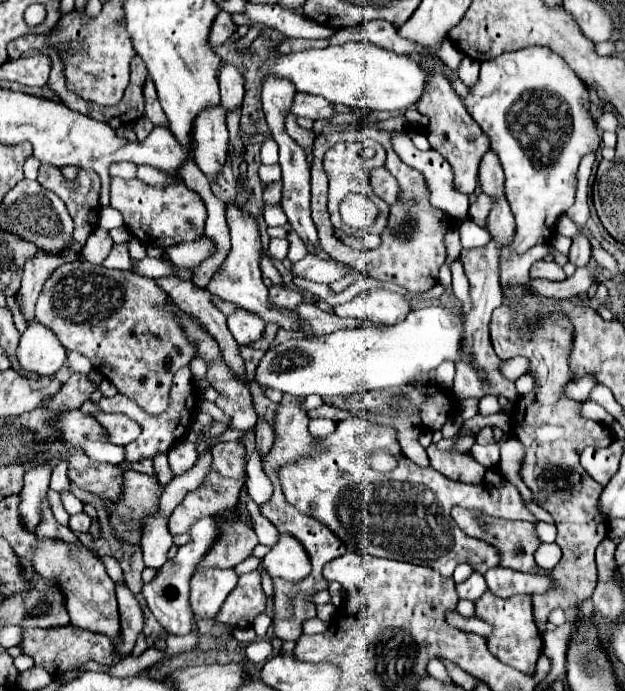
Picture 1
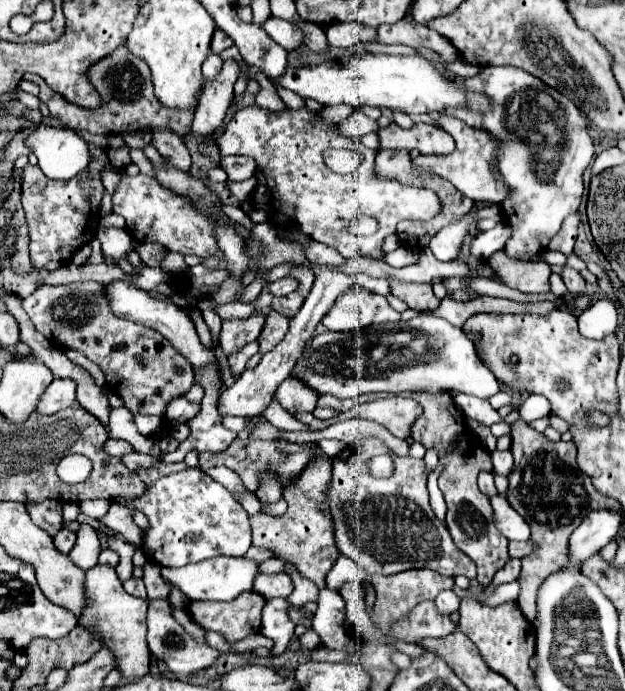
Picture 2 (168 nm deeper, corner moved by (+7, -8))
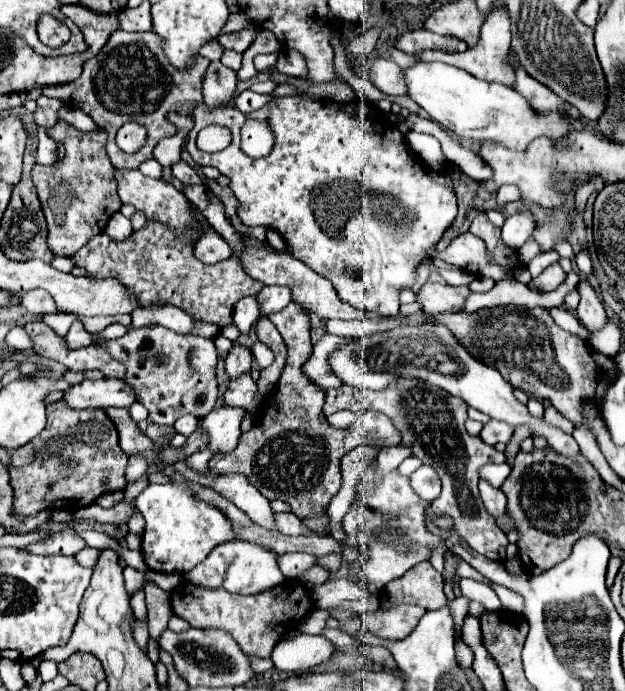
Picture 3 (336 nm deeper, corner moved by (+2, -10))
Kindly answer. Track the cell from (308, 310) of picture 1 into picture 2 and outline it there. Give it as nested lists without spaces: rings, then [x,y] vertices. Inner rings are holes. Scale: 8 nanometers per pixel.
[[[274,310],[266,314],[264,328],[258,336],[260,354],[270,352],[278,342],[282,342],[282,338],[286,336],[286,330],[288,330],[288,322],[290,322],[288,318],[282,318],[282,314],[274,314]]]

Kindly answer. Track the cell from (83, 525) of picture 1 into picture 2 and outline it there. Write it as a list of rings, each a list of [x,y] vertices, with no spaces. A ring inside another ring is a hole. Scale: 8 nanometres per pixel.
[[[62,528],[54,538],[52,538],[52,542],[54,542],[54,546],[56,546],[56,550],[60,550],[62,554],[68,554],[70,550],[72,550],[72,546],[74,546],[74,542],[76,542],[76,534],[72,534],[70,530],[66,530],[66,528]]]

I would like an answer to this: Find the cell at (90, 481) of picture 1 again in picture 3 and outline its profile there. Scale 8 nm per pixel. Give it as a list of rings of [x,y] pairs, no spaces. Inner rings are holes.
[[[63,400],[49,404],[47,408],[47,428],[31,440],[31,444],[25,444],[23,448],[17,448],[15,452],[7,452],[11,456],[9,464],[9,478],[11,488],[15,492],[15,512],[33,516],[47,508],[59,508],[75,512],[79,508],[85,508],[93,504],[99,496],[115,490],[123,490],[125,480],[125,464],[127,454],[119,448],[117,442],[117,430],[113,422],[107,418],[103,410],[71,410],[65,406]]]

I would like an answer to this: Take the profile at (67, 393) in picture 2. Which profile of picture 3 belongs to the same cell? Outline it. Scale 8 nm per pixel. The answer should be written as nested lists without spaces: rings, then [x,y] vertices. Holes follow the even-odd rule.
[[[83,380],[63,392],[63,402],[69,408],[129,408],[137,400],[125,380]]]

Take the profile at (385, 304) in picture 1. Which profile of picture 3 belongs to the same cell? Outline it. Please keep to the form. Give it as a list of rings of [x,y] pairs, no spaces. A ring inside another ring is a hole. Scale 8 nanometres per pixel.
[[[285,96],[285,98],[275,98],[271,104],[267,104],[265,108],[259,108],[251,114],[243,114],[239,112],[237,108],[233,106],[223,106],[223,108],[217,108],[217,110],[209,110],[205,104],[197,106],[195,112],[193,112],[193,120],[195,120],[195,126],[193,130],[189,132],[187,136],[187,152],[191,154],[191,158],[199,164],[199,166],[213,166],[217,168],[223,176],[227,176],[231,180],[229,188],[233,190],[233,194],[237,196],[239,200],[239,218],[243,220],[243,224],[247,226],[265,226],[265,228],[271,228],[271,230],[277,230],[283,240],[287,242],[287,246],[291,246],[291,252],[293,256],[297,256],[299,260],[303,260],[305,264],[309,264],[317,274],[325,276],[327,280],[331,280],[333,288],[337,290],[337,296],[339,300],[355,306],[355,308],[361,308],[365,312],[375,312],[377,316],[397,316],[399,314],[399,290],[403,288],[409,288],[409,284],[415,284],[415,278],[417,278],[417,262],[421,258],[427,256],[427,248],[435,246],[441,238],[441,234],[445,232],[447,226],[451,226],[451,222],[455,220],[457,216],[457,198],[455,194],[445,188],[445,186],[439,186],[435,182],[431,182],[431,178],[427,176],[427,166],[425,162],[407,146],[407,140],[399,134],[397,126],[393,120],[389,120],[373,102],[367,100],[367,104],[359,98],[355,102],[327,102],[327,100],[315,100],[315,102],[309,102],[301,96]],[[247,118],[255,118],[259,122],[267,122],[271,128],[273,128],[273,134],[275,134],[275,144],[271,148],[271,152],[263,158],[251,158],[247,156],[243,150],[241,150],[241,126]],[[209,124],[219,124],[219,126],[225,126],[231,130],[233,134],[233,140],[231,144],[221,150],[221,152],[215,152],[215,154],[207,154],[203,150],[197,148],[195,140],[197,140],[197,134],[201,128],[209,126]]]

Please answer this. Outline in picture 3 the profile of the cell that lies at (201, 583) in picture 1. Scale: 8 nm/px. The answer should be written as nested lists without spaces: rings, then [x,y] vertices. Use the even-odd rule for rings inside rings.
[[[235,540],[235,542],[225,542],[215,548],[201,564],[197,564],[193,570],[183,574],[185,582],[191,582],[201,588],[223,588],[231,594],[259,594],[265,590],[271,590],[285,582],[285,576],[277,568],[275,554],[269,552],[263,546],[245,542],[245,540]]]

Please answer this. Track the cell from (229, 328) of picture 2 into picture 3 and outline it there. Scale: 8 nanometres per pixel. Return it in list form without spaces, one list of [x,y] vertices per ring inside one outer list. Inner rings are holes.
[[[235,344],[227,358],[225,358],[225,368],[227,368],[227,374],[229,378],[237,378],[239,374],[251,370],[251,362],[253,362],[253,356],[251,356],[251,350],[247,346],[241,346],[241,344]]]

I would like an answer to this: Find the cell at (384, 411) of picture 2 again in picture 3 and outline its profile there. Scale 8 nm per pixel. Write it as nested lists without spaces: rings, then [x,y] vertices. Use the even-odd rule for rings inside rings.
[[[289,302],[283,310],[269,316],[269,320],[281,332],[287,344],[287,364],[277,382],[275,394],[269,398],[271,404],[265,404],[261,410],[261,420],[255,426],[241,434],[235,452],[227,456],[213,456],[209,460],[209,470],[213,474],[245,474],[249,482],[267,498],[267,500],[285,500],[291,504],[291,512],[297,518],[313,516],[317,510],[329,506],[329,500],[339,492],[341,480],[341,458],[345,452],[359,444],[369,444],[371,440],[381,440],[385,446],[399,444],[399,430],[391,424],[389,416],[383,412],[365,412],[357,426],[351,428],[333,428],[323,416],[323,392],[315,388],[305,374],[301,372],[303,362],[311,354],[309,342],[309,314],[301,304]]]

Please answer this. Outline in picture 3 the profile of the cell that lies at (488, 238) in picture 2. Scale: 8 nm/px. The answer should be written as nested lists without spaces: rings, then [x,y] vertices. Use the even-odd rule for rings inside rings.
[[[513,214],[505,220],[501,228],[501,240],[511,250],[519,250],[531,236],[535,228],[535,220],[531,214]]]

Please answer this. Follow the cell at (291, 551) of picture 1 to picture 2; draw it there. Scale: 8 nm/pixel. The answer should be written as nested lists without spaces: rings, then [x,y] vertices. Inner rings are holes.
[[[260,574],[254,581],[253,591],[261,594],[266,599],[282,597],[286,598],[293,592],[293,582],[288,574]]]

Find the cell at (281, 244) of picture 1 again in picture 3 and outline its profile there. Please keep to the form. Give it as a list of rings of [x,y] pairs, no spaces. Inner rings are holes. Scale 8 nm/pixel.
[[[243,298],[235,304],[233,308],[233,322],[237,324],[237,328],[241,330],[241,334],[247,334],[251,324],[259,318],[259,304],[253,298]]]

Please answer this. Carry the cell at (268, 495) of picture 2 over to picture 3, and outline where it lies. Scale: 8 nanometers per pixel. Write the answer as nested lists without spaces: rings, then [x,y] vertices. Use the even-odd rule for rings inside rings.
[[[275,512],[275,528],[281,534],[289,534],[289,536],[297,536],[297,534],[311,534],[301,520],[293,514],[293,512]]]

